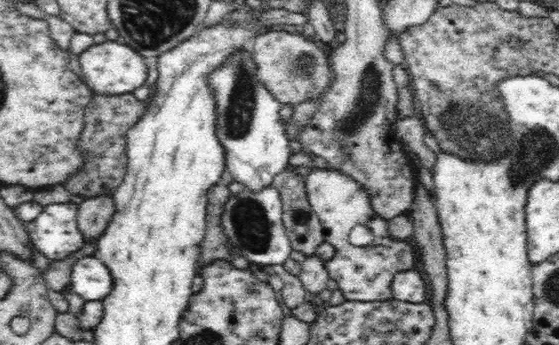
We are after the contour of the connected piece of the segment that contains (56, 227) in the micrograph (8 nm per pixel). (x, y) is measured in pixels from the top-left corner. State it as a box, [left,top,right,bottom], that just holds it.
[24,202,84,255]

